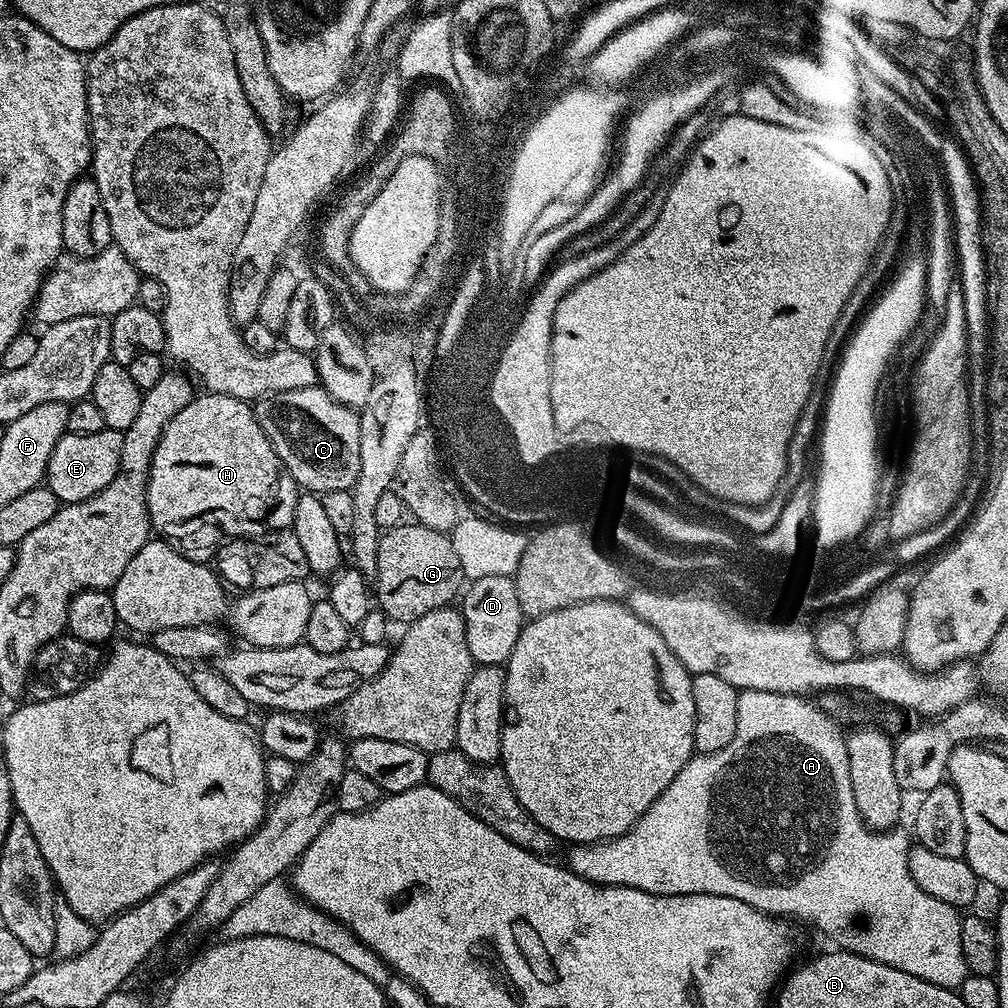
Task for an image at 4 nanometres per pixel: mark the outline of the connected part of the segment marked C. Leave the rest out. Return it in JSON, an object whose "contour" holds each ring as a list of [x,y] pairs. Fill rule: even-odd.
{"contour":[[[315,386],[273,392],[255,401],[254,411],[285,470],[305,493],[347,492],[354,488],[359,476],[360,417],[353,409],[340,404],[323,387]]]}

